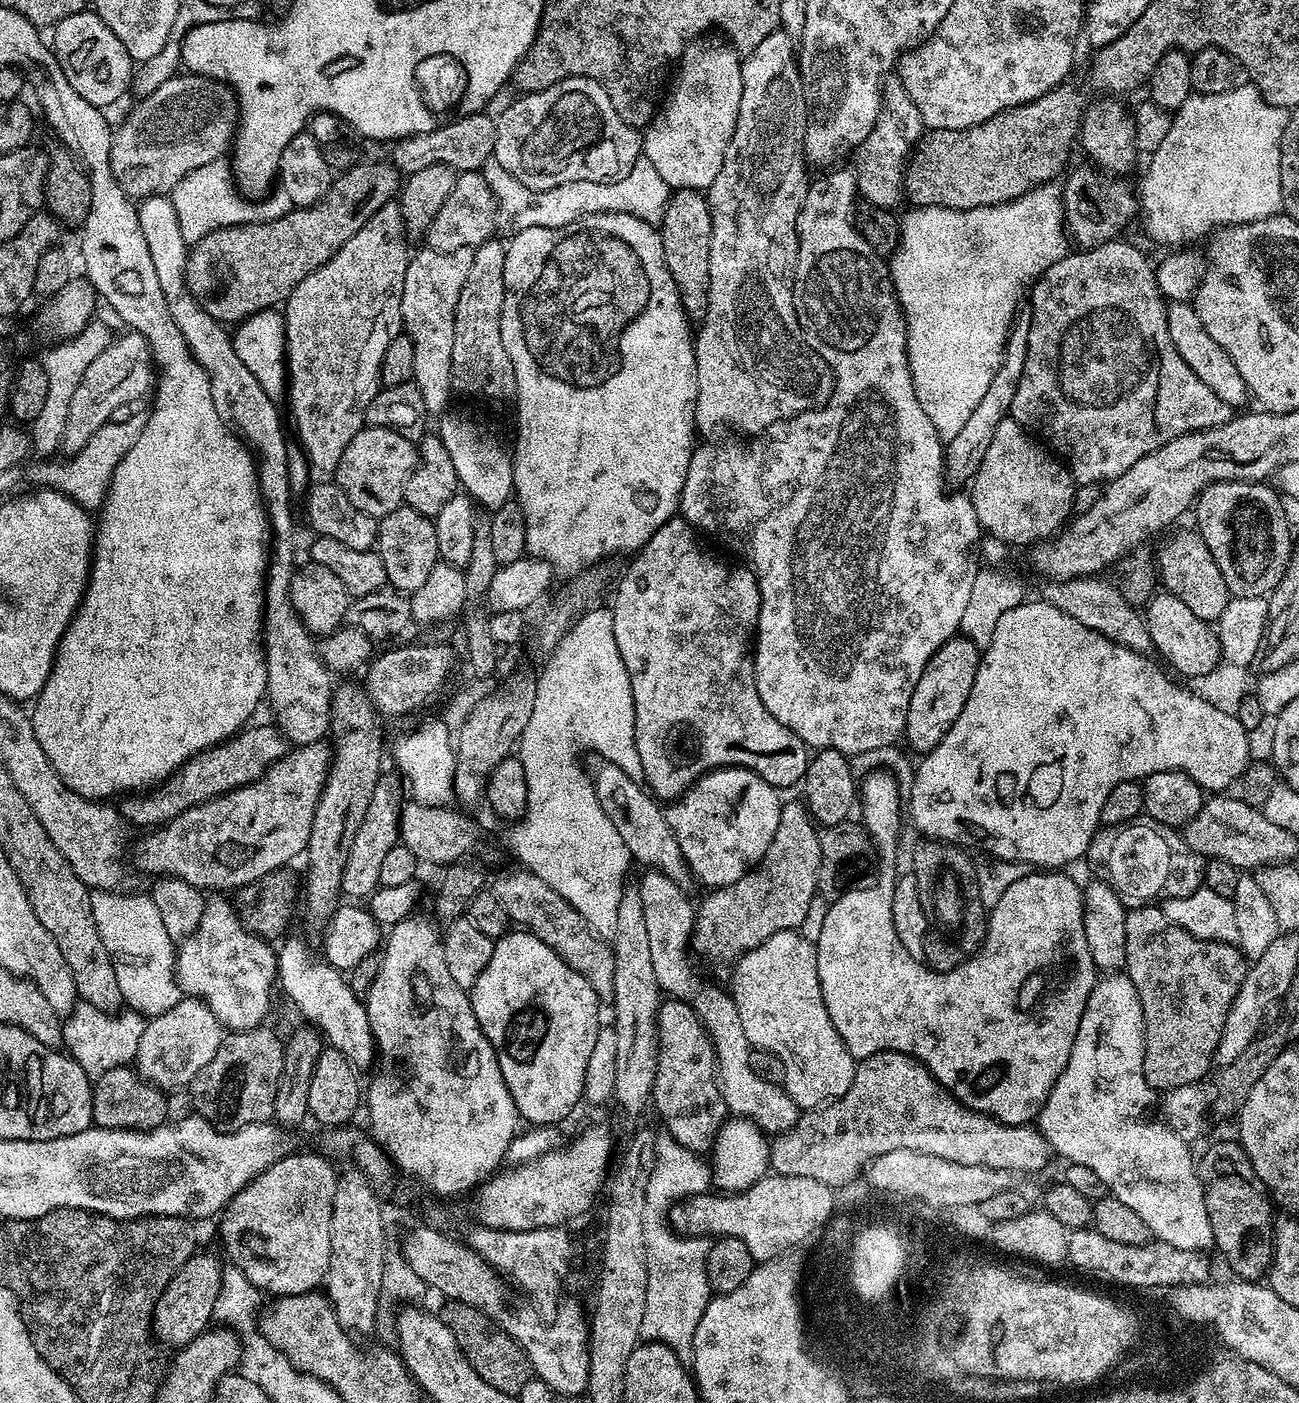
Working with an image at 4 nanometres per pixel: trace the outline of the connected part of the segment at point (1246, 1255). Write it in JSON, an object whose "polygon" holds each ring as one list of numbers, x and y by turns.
{"polygon":[[1220,1140,1212,1144,1198,1156,1200,1184,1204,1187,1206,1214,1212,1231,1212,1243,1215,1251,1224,1252,1224,1260,1232,1267,1232,1276,1245,1282,1256,1282,1267,1273,1272,1262,1272,1226,1274,1223,1273,1201,1264,1183,1254,1174,1254,1166,1250,1166,1250,1158,1246,1158,1239,1143]]}

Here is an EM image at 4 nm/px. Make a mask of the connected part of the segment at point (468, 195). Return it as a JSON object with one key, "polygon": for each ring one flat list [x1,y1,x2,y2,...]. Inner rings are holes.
{"polygon":[[483,171,461,172,454,182,454,190,450,190,446,202,442,202,442,210,434,214,434,222,430,222,426,233,427,247,439,252,453,252,470,248,475,250,497,235,498,209,496,199,486,182]]}

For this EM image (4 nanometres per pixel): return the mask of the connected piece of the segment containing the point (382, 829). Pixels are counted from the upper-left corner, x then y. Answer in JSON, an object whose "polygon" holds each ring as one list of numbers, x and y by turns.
{"polygon":[[381,778,378,786,374,786,374,798,370,798,366,818,362,818,362,826,358,829,358,835,354,837,354,846,350,846,350,858,346,858,346,870,342,874,342,886,340,887,341,893,345,897,367,898,380,887,378,873,381,870,382,862,386,859,386,853,400,839,401,781,396,780]]}

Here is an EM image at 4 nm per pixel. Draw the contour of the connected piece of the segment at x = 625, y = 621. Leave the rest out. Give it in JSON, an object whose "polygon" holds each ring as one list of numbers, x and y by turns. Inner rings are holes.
{"polygon":[[679,514,666,521,658,530,654,530,652,537,629,559,632,561,629,562,624,577,616,584,616,597,610,601,618,654,622,654,622,662,630,678,630,690,634,694,634,738,638,754,642,758,643,783,660,802,677,800,695,780,716,768,749,768,774,789,785,790,784,788,792,788,795,784,797,787,808,769,810,749,802,742,802,738,798,738,798,734,794,734,794,730,782,726,782,722,778,722,778,718,774,718,774,714,770,714,770,710,762,706,762,698,758,698,754,641,758,635,756,623,760,620,760,594,756,573,751,567,739,568,736,564,727,564,726,561,719,560,714,553,707,552,700,545,700,540,696,536,700,537,697,529]]}

